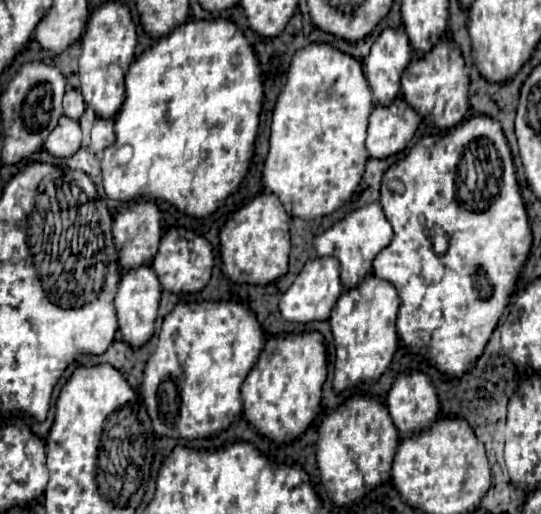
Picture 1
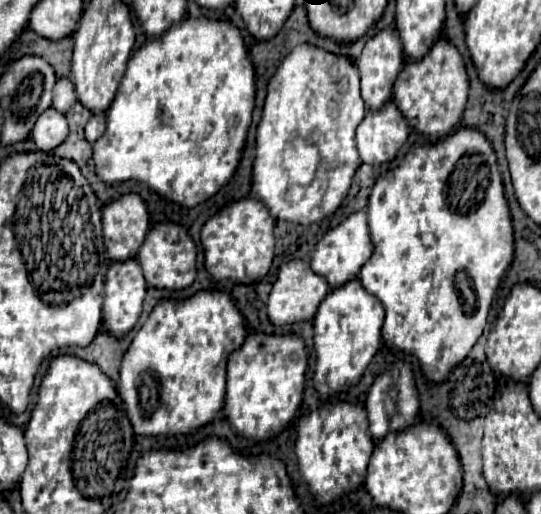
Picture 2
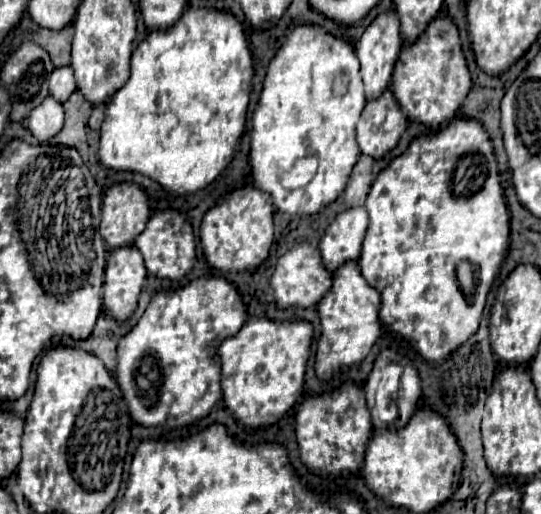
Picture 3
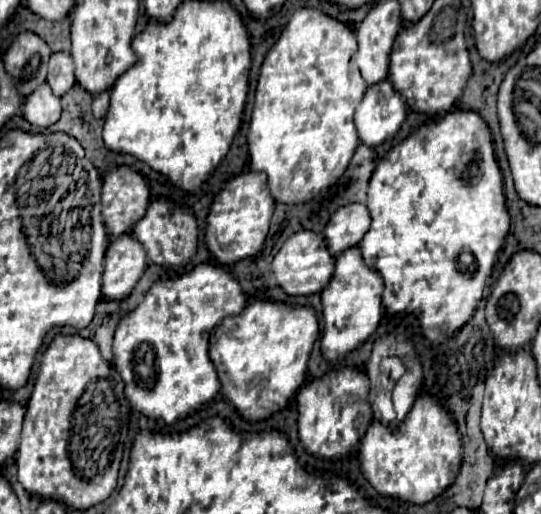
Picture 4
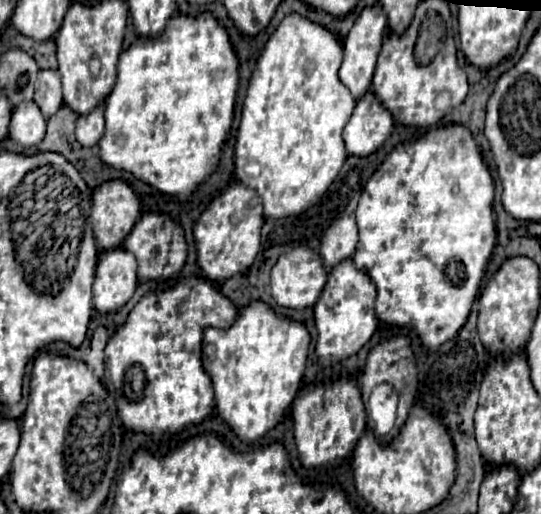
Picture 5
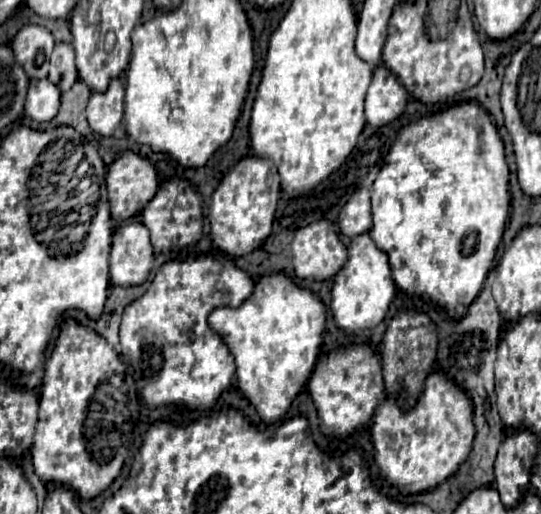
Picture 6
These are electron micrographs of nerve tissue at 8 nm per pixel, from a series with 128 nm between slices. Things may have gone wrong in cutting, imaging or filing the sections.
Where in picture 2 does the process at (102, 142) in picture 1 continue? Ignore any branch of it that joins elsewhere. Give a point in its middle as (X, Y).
(97, 125)

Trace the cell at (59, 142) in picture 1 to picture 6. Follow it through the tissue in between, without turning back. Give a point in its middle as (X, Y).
(43, 100)

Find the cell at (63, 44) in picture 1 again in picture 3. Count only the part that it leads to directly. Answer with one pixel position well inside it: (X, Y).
(54, 7)

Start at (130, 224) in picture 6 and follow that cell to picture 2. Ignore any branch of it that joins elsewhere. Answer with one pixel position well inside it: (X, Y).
(125, 288)

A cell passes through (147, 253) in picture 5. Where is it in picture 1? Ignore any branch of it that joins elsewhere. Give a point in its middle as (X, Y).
(185, 261)

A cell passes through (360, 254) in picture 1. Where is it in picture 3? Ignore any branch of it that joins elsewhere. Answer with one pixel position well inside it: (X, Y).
(342, 241)

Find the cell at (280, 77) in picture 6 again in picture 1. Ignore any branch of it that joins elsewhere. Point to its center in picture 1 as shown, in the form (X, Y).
(318, 151)

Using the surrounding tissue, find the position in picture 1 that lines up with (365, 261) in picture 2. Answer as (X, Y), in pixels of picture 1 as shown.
(379, 244)

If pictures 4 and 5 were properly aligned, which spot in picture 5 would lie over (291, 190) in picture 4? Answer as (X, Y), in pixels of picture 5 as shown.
(281, 216)

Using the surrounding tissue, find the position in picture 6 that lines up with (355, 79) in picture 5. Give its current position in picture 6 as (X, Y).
(372, 63)

